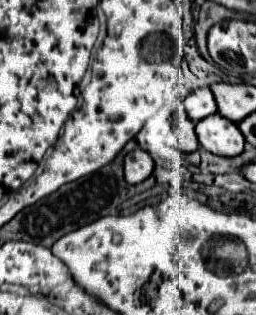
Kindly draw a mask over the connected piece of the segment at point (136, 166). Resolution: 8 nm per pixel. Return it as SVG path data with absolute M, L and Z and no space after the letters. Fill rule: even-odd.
M134 150L130 154L126 154L124 158L124 174L128 184L140 184L142 180L146 180L154 170L154 160L148 152L144 150Z

